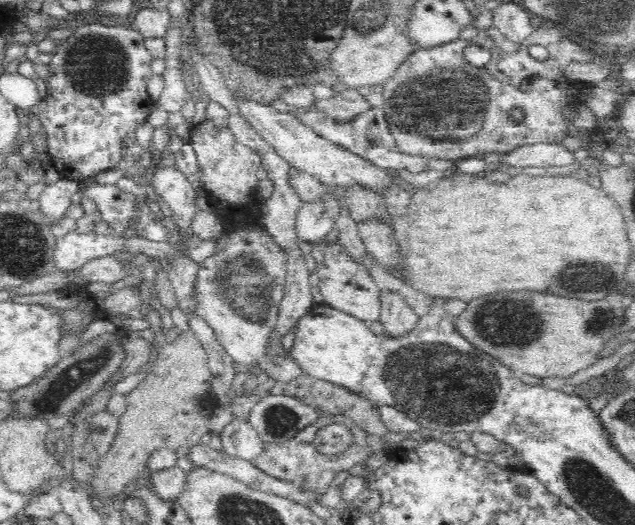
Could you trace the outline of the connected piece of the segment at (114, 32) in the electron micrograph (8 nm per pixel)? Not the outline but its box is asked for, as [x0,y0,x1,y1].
[28,22,154,182]

